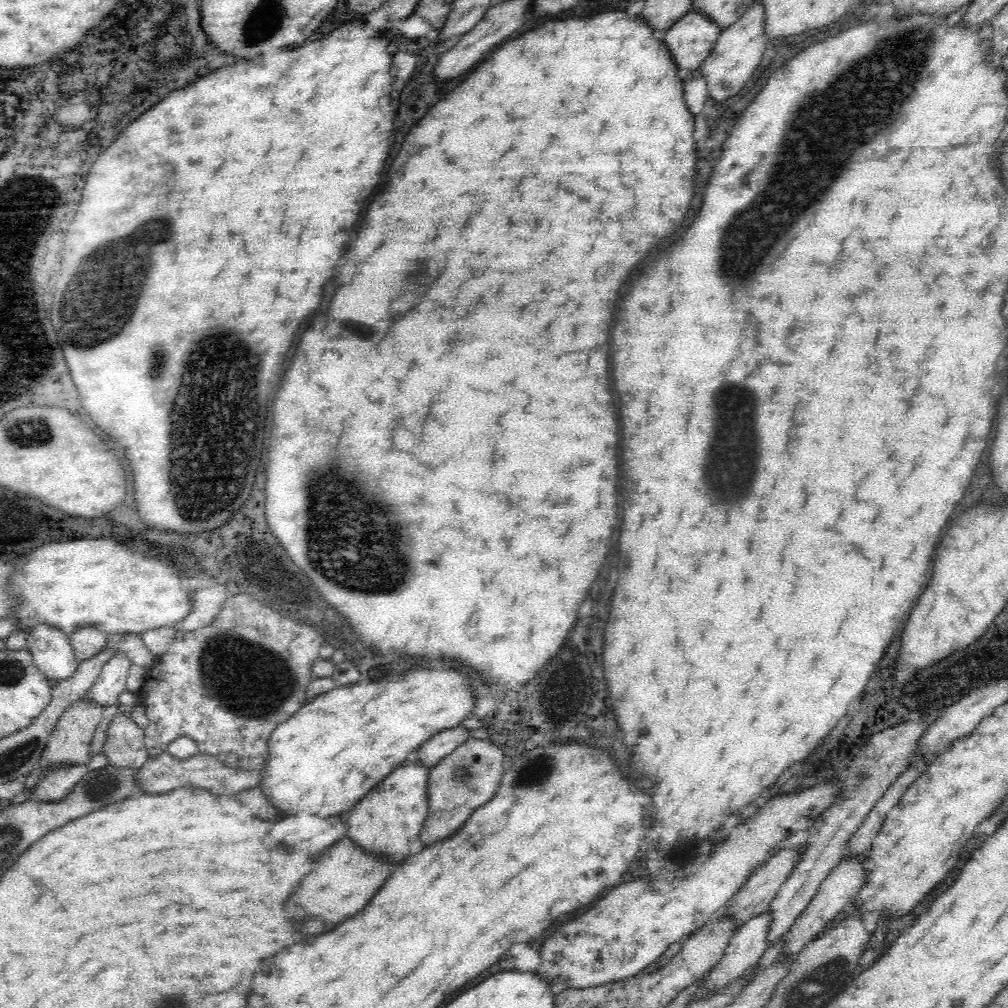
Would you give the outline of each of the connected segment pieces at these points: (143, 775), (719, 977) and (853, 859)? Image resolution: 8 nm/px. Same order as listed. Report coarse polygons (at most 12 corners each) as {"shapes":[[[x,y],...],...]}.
{"shapes":[[[167,750],[139,768],[141,793],[182,786],[239,795],[261,784],[257,769],[232,769],[211,754]],[[766,910],[736,930],[692,1001],[724,989],[769,946]],[[868,850],[845,856],[792,923],[781,956],[799,953],[865,885]]]}

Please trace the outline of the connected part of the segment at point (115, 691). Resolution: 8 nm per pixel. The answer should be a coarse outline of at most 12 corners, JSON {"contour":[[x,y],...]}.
{"contour":[[124,654],[110,659],[87,698],[108,707],[118,695],[132,664]]}

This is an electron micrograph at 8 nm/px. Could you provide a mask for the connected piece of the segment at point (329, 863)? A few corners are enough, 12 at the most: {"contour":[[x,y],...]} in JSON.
{"contour":[[352,840],[318,858],[290,904],[324,934],[360,912],[392,866]]}

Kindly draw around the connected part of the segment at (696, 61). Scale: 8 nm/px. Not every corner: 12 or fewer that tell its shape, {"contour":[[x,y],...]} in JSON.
{"contour":[[692,10],[663,41],[678,71],[696,70],[722,29]]}

